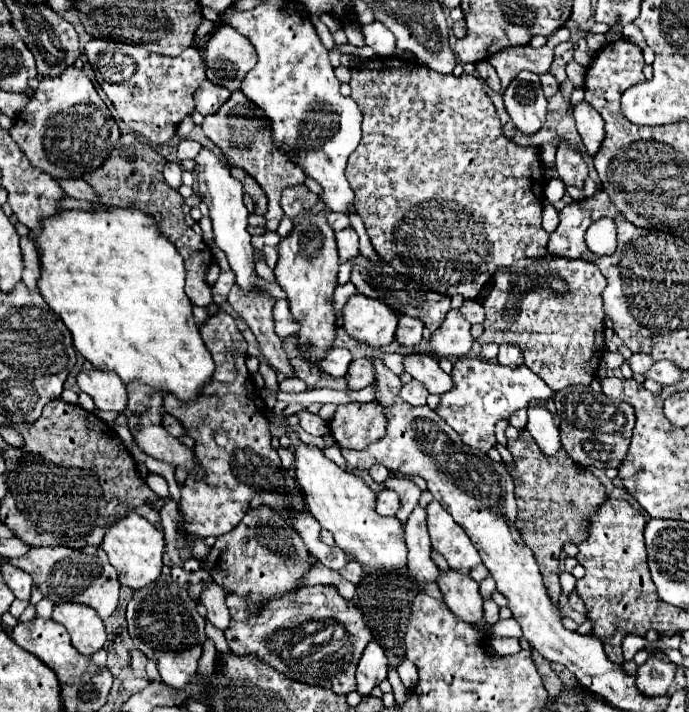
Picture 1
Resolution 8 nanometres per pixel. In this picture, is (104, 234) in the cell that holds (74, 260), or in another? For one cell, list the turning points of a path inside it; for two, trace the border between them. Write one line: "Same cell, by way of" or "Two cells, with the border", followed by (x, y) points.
Same cell, by way of (85, 247)

